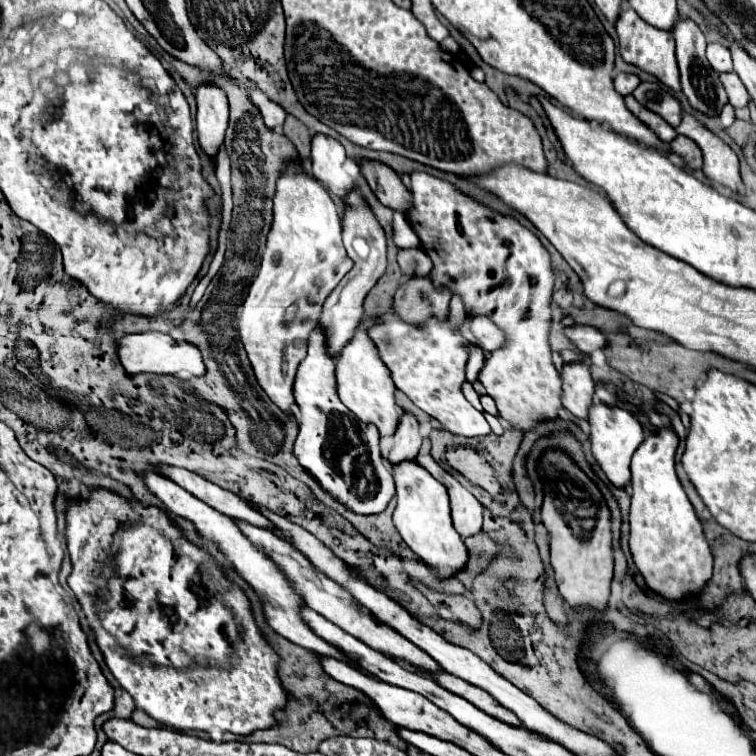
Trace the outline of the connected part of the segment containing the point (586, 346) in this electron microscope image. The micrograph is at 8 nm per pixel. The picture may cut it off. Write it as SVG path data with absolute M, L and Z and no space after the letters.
M575 324L575 326L567 326L563 330L563 334L573 342L573 346L583 352L583 354L589 354L597 348L603 348L605 346L605 336L593 328L593 326L583 326L583 324Z

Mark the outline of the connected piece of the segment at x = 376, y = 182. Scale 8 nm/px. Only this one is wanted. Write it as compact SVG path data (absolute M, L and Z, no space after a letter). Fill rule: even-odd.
M359 158L355 162L359 164L361 174L365 176L367 184L371 186L371 190L375 192L381 204L399 212L409 210L411 194L407 186L401 182L399 174L391 166L377 160L367 160L367 158Z

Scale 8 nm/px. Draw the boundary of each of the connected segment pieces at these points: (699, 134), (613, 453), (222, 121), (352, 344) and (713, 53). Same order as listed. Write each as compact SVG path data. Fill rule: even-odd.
M685 114L675 130L695 140L697 146L701 146L703 174L709 180L729 186L733 192L737 192L737 186L741 184L741 176L739 176L739 160L733 148L725 144L715 132L711 132L703 122L699 122L693 114Z
M595 400L589 408L589 424L591 424L591 444L593 444L593 456L597 458L597 462L601 464L603 472L607 474L607 478L611 480L611 484L625 488L629 484L629 462L633 452L637 450L639 442L645 438L645 430L639 422L639 418L617 406L617 404L609 404L609 402L601 402Z
M199 84L195 88L197 100L197 134L201 148L215 156L229 122L229 104L227 94L215 84Z
M379 316L365 318L357 326L355 336L343 348L343 352L337 360L337 392L341 396L341 402L345 406L349 406L349 410L353 410L353 414L357 414L357 418L361 418L363 422L373 422L379 428L381 436L389 436L395 432L397 422L399 422L399 410L395 404L397 388L393 384L389 368L385 366L385 362L379 356L377 346L373 346L375 342L367 334L369 328L373 328L381 322L383 320Z
M719 42L707 44L707 60L717 72L733 72L733 64L725 44L719 44Z

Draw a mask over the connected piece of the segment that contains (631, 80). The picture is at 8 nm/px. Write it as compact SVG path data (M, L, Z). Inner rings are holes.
M619 72L617 76L615 76L615 88L617 88L617 92L621 92L623 96L627 96L627 94L631 94L637 86L639 86L639 76L635 76L635 74L623 74L623 72Z

